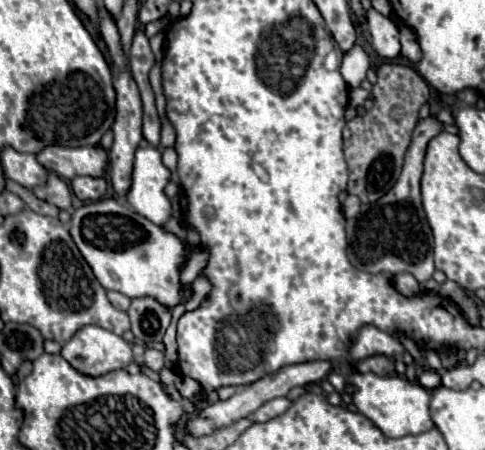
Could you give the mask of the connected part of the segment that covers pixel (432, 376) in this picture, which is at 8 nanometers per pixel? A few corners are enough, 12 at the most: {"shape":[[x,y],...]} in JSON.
{"shape":[[427,369],[418,377],[418,383],[427,390],[441,385],[438,372]]}

